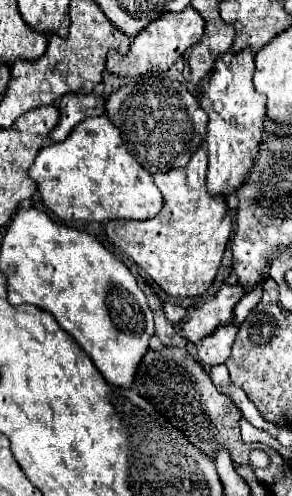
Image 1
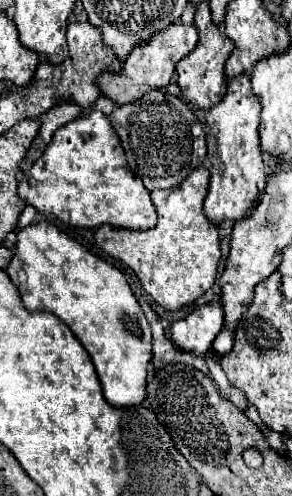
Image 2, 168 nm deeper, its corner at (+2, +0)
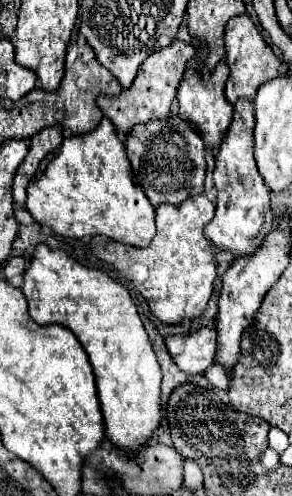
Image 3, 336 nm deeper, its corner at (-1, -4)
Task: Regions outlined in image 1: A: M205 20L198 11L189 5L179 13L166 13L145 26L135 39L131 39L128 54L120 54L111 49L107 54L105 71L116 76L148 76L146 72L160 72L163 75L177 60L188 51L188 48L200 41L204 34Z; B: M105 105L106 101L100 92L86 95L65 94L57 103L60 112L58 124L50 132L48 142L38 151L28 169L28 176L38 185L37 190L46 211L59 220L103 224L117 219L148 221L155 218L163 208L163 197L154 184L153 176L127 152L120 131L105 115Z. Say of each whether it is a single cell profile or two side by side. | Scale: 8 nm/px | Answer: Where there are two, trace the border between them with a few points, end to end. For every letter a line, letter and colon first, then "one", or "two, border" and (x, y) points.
A: one
B: two, border (104, 115), (86, 117), (62, 140), (48, 141)

